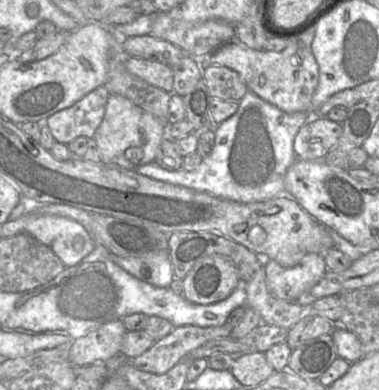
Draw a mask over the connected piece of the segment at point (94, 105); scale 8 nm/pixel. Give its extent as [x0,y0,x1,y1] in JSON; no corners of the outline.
[46,85,110,145]

